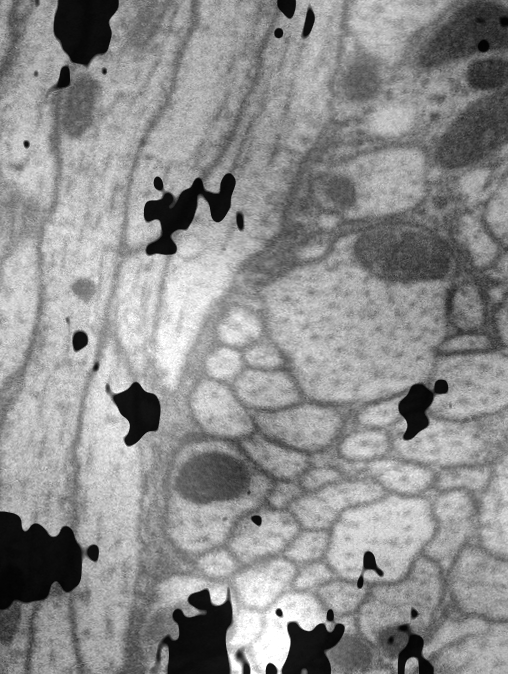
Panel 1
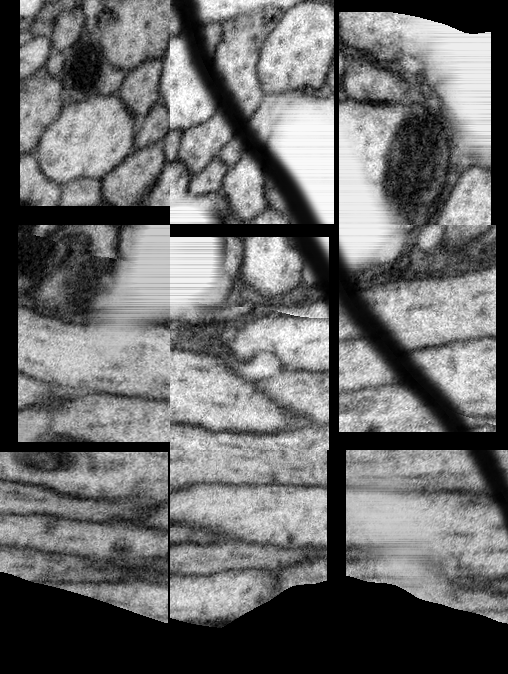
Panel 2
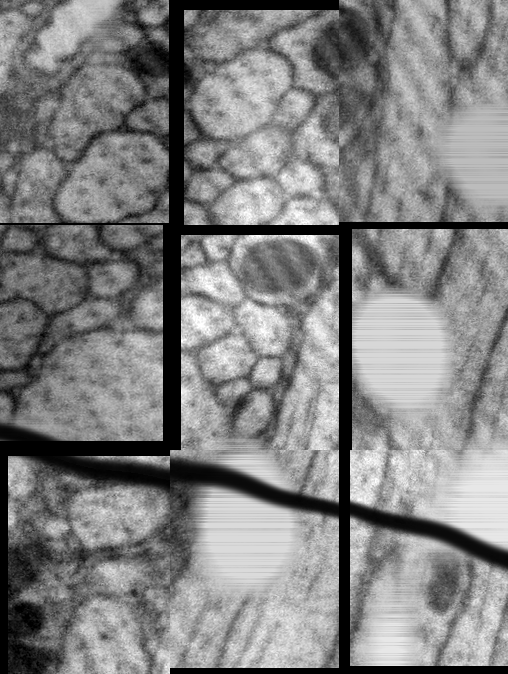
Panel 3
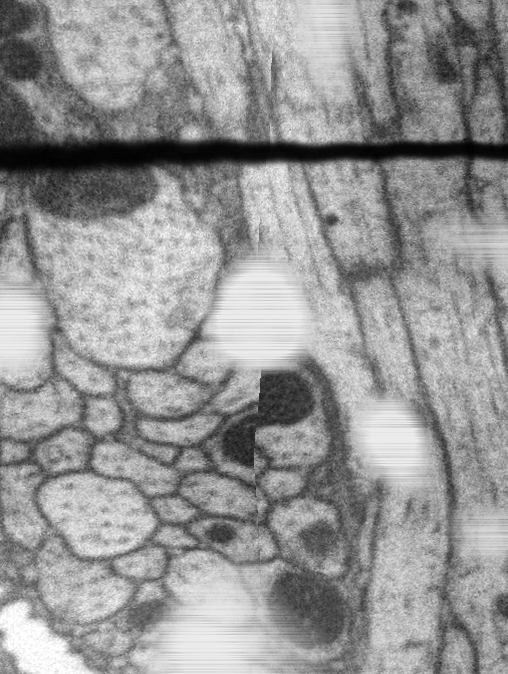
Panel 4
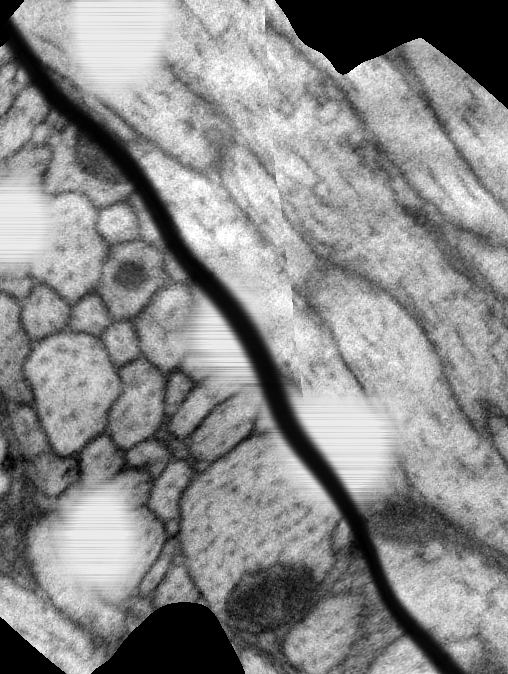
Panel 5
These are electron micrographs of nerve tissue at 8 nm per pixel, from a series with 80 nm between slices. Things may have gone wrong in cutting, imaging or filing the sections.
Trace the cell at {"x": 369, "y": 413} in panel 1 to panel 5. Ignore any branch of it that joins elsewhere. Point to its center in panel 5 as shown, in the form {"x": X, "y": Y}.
{"x": 170, "y": 483}

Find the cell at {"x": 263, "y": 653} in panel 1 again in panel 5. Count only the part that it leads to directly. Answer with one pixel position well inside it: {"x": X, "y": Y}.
{"x": 62, "y": 258}

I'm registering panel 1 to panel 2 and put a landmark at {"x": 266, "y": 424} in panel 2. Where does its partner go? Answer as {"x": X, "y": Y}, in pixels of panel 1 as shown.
{"x": 98, "y": 394}

